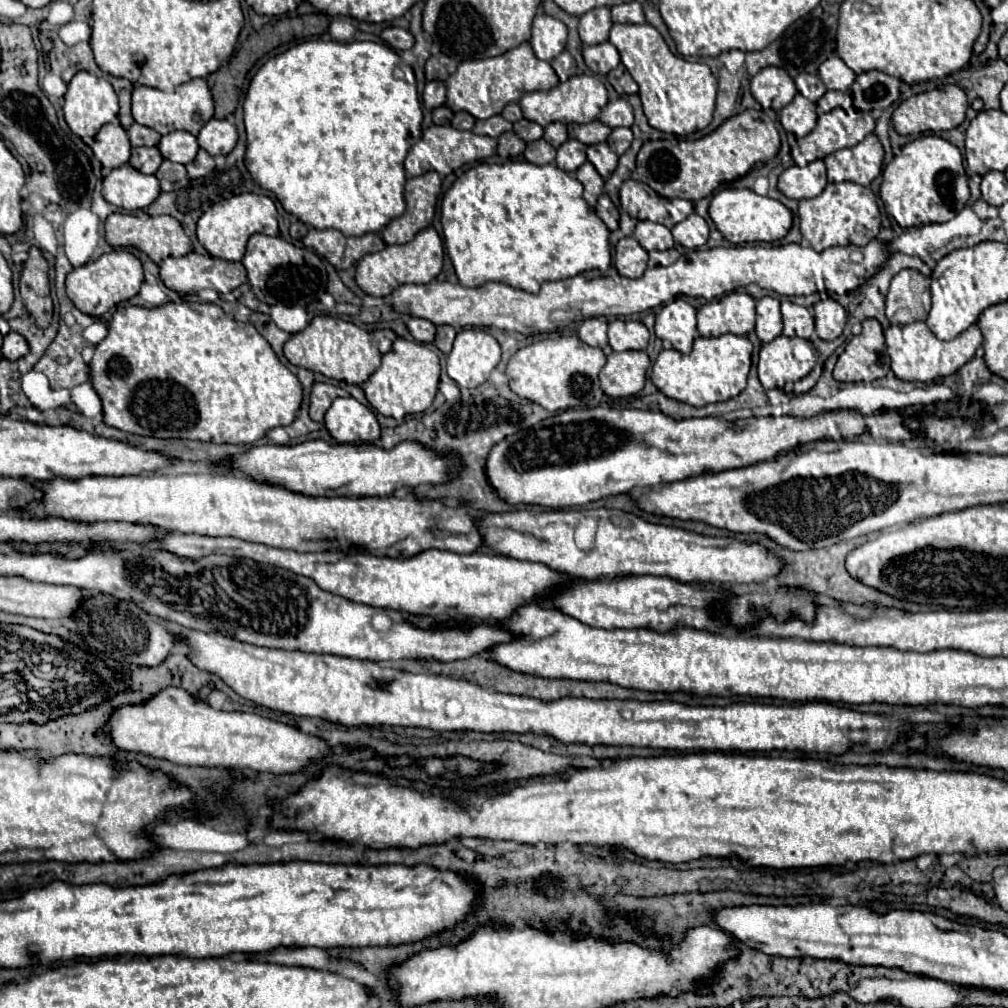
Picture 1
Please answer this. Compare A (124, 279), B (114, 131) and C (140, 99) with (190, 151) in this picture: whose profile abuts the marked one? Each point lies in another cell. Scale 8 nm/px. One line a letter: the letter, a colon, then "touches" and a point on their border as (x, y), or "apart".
A: apart
B: apart
C: touches (180, 130)

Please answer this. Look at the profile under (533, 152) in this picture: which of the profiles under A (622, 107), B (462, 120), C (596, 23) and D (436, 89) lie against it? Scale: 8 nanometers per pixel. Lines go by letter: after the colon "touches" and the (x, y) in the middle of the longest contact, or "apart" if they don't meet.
A: apart
B: apart
C: apart
D: apart

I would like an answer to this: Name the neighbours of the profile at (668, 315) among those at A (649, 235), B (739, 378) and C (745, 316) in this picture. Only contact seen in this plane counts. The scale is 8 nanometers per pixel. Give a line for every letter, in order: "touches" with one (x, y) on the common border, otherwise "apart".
A: apart
B: touches (681, 351)
C: touches (696, 322)

